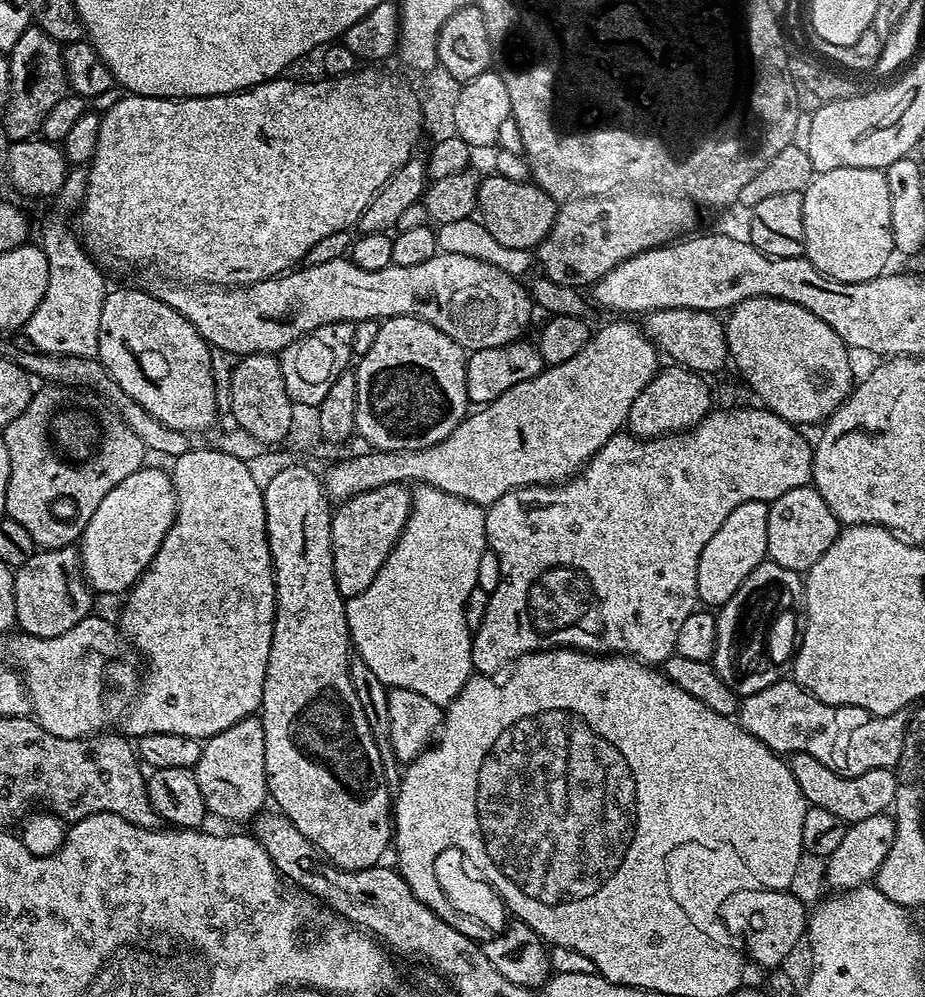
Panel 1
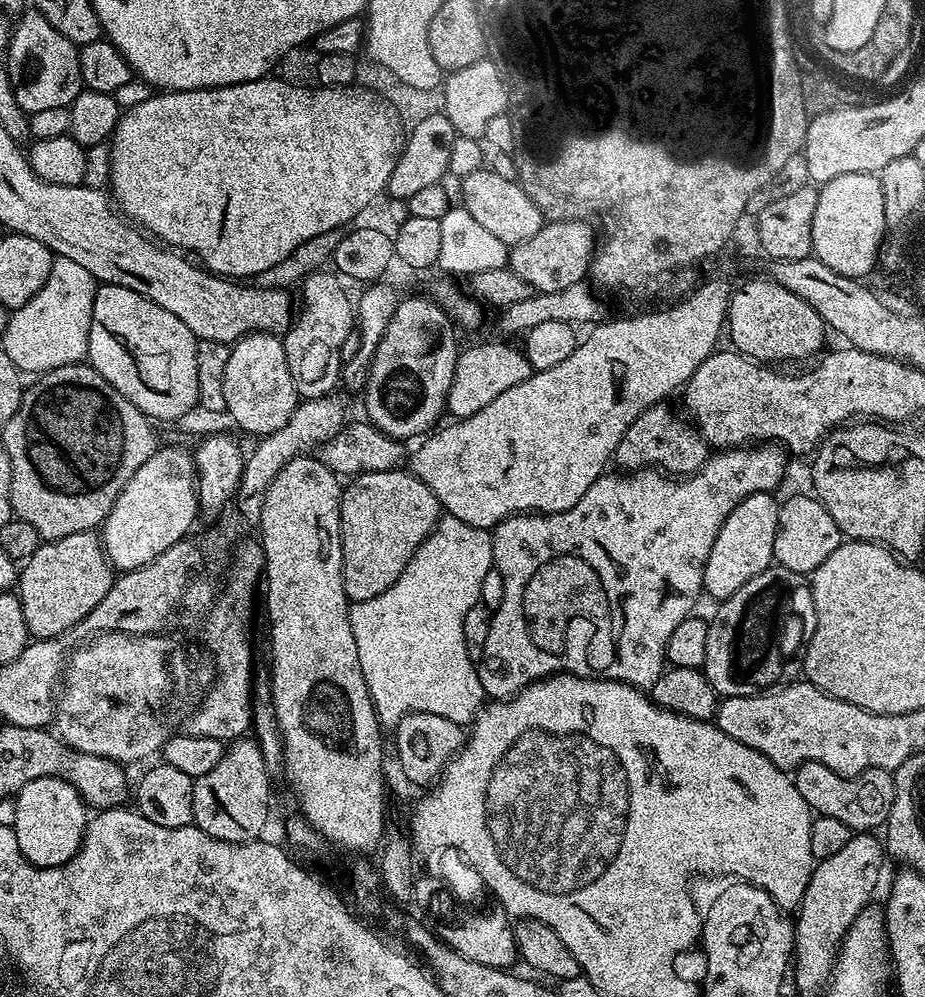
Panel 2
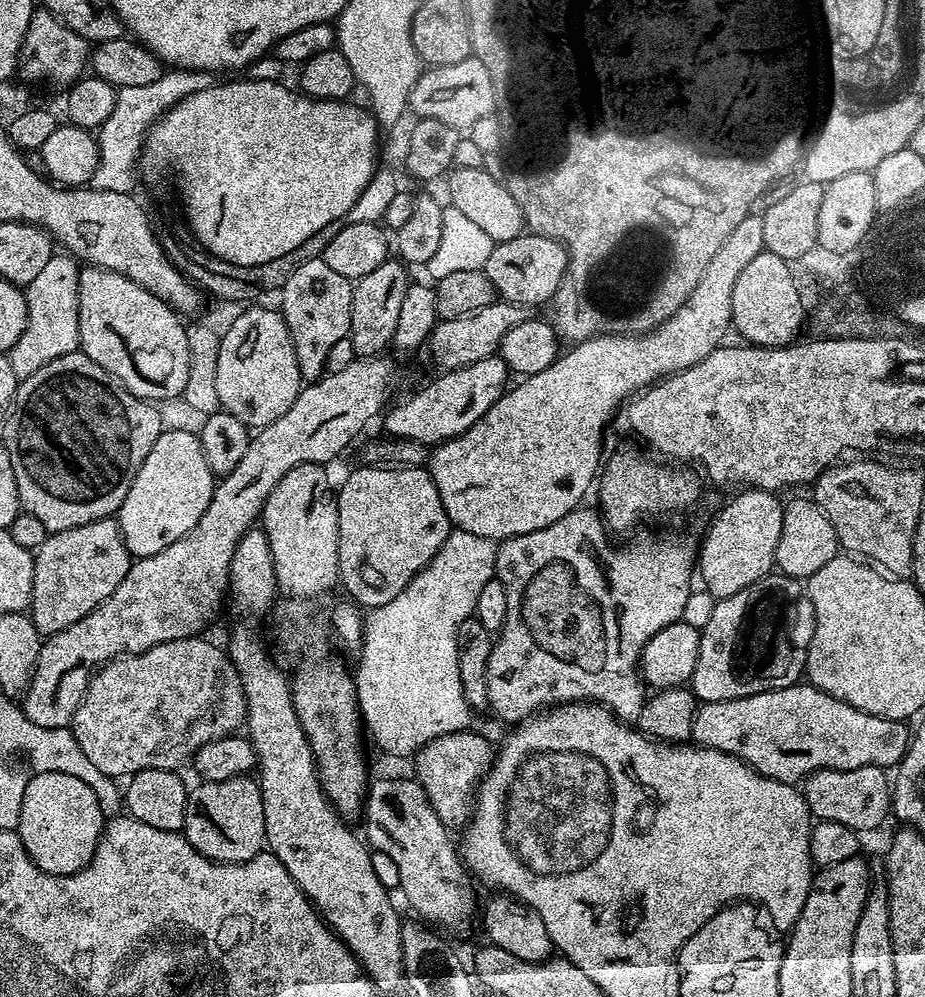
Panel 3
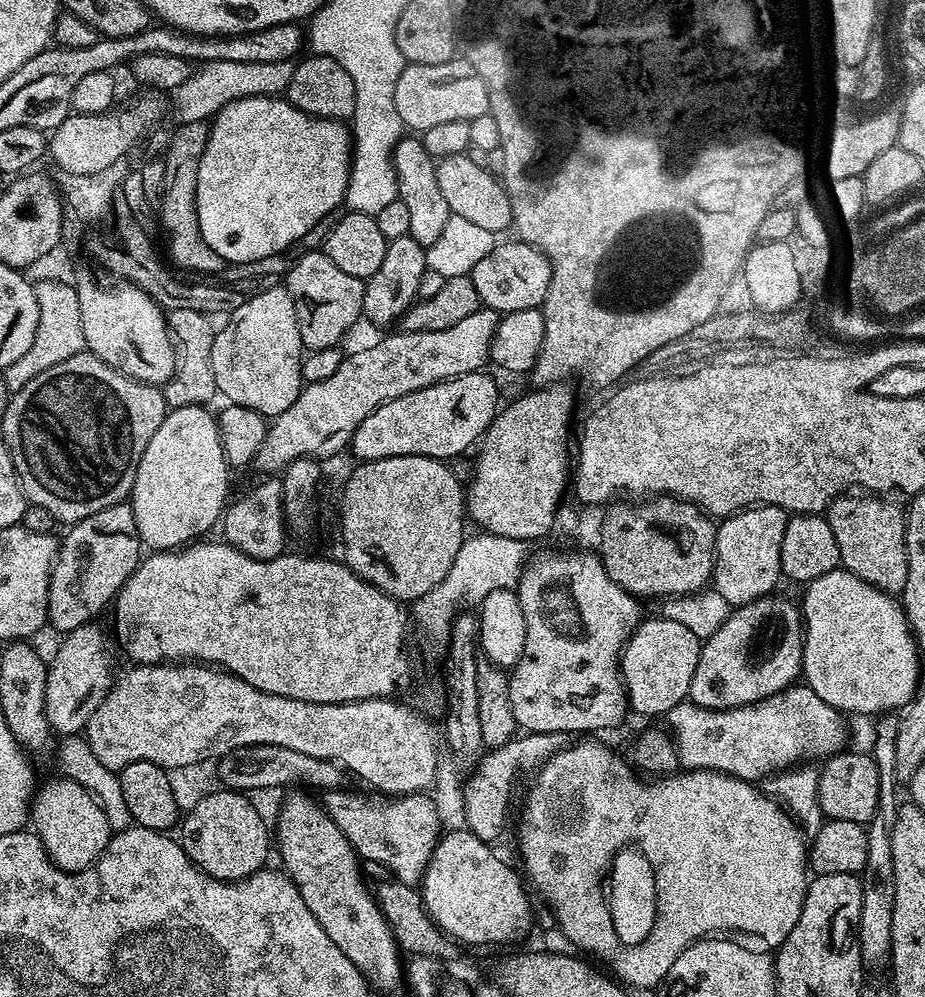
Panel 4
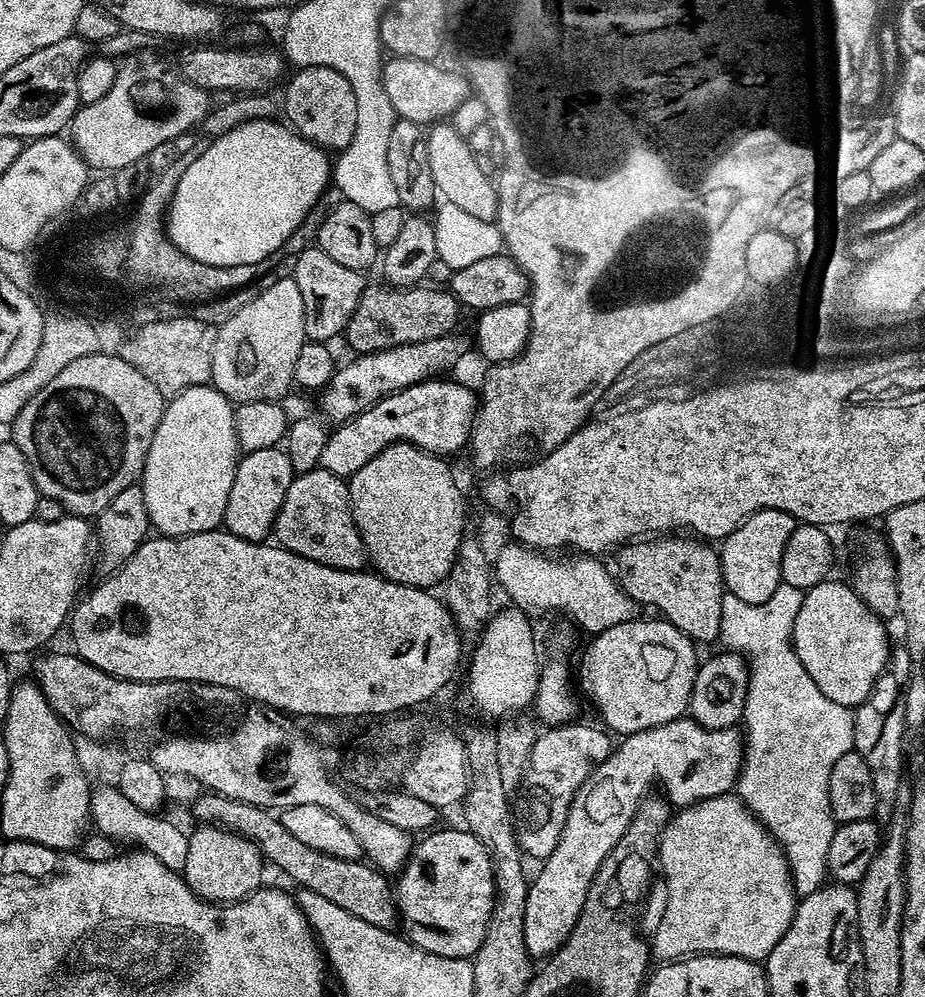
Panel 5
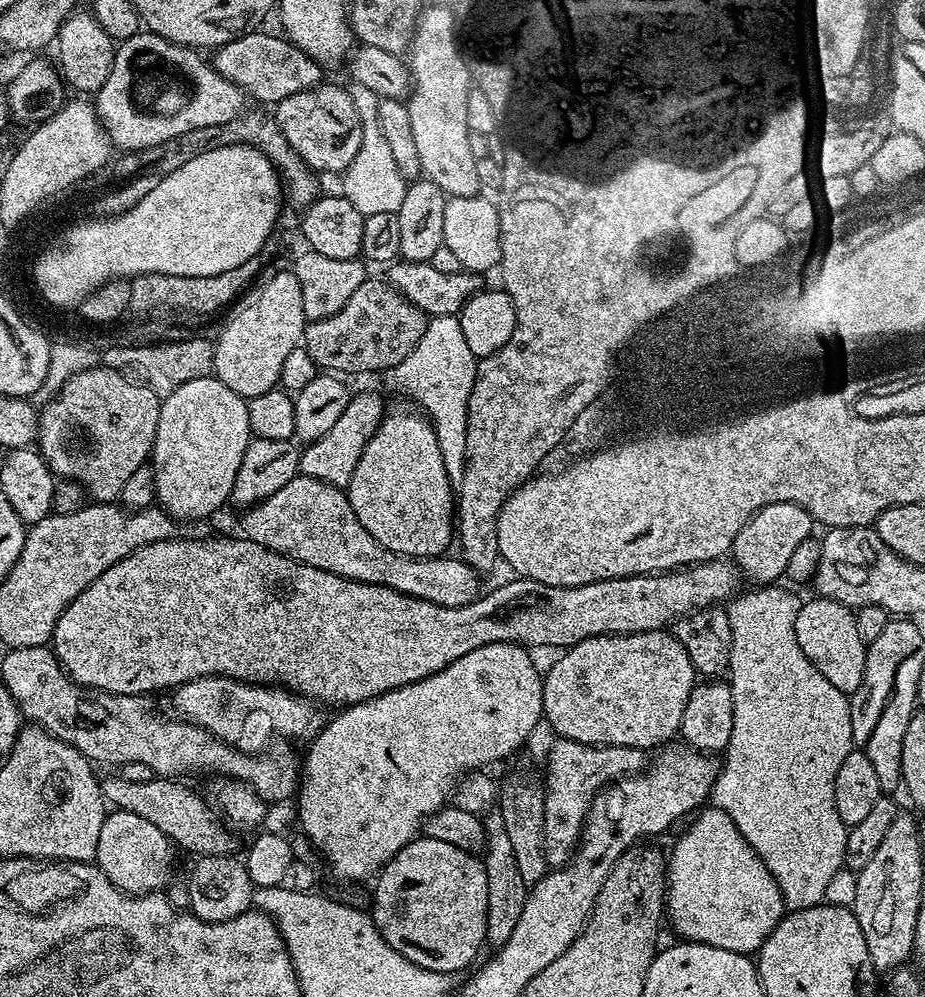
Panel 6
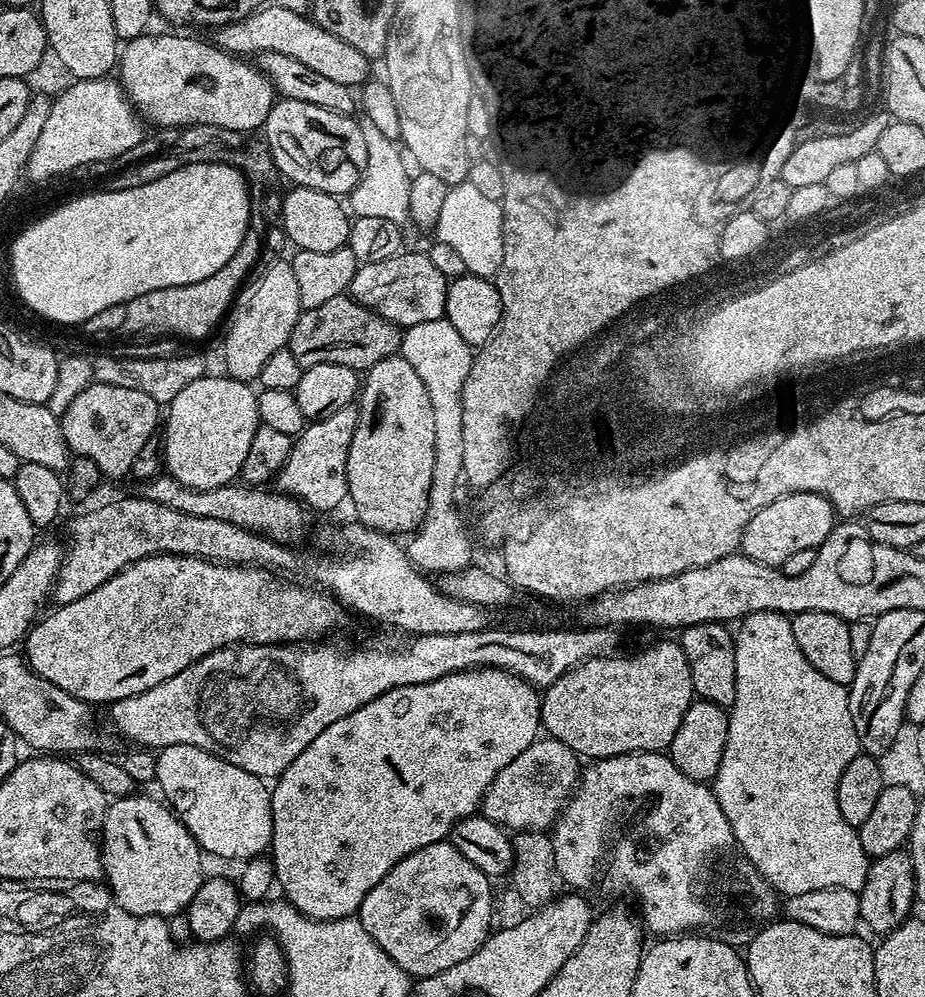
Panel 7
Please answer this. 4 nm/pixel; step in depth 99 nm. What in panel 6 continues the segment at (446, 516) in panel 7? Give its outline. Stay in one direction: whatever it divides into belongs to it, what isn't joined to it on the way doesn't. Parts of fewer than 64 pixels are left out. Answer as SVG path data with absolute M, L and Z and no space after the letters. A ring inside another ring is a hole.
M435 316L429 319L414 350L398 366L388 368L382 374L382 380L392 391L408 394L425 409L422 410L427 414L438 438L447 477L454 486L460 484L465 472L468 406L477 363L477 357L471 354L470 346L463 337L459 317Z

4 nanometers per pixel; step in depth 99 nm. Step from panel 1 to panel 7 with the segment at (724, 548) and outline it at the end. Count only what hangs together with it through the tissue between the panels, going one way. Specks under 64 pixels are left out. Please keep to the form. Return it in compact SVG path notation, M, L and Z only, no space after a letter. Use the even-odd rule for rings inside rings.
M795 492L770 502L770 506L758 510L758 514L750 518L740 540L739 551L754 558L754 562L782 566L786 558L790 558L790 554L798 554L798 550L819 548L837 520L832 503L824 496L813 492Z

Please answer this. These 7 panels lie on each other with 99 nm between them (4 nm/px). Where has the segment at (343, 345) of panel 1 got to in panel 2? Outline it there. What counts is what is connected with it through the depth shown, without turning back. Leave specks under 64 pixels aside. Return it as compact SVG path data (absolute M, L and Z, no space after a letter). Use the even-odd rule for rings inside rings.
M315 270L302 281L304 309L299 309L292 327L283 333L286 366L294 378L297 397L317 400L335 393L342 380L342 342L354 329L354 304L344 293L341 277L332 270Z

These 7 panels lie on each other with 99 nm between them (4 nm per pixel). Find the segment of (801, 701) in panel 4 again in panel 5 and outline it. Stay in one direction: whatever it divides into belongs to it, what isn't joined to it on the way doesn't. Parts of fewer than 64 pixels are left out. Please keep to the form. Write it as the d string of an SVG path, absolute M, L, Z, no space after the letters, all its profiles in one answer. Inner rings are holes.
M691 718L623 737L606 762L592 771L591 780L582 782L554 854L539 865L540 873L531 877L524 923L528 955L547 958L564 945L582 914L586 894L602 862L626 834L640 801L653 791L655 780L664 787L669 805L677 809L688 808L698 800L727 796L735 789L744 764L744 741L739 727L710 730Z

